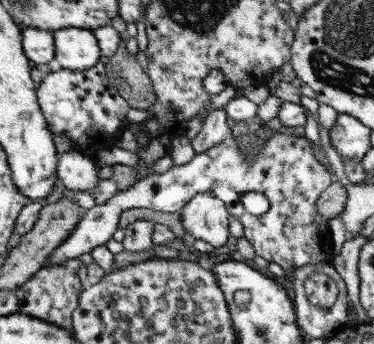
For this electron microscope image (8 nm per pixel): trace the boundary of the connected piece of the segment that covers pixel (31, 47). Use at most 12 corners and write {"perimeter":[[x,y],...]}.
{"perimeter":[[20,31],[22,52],[30,62],[47,64],[54,58],[52,32]]}

